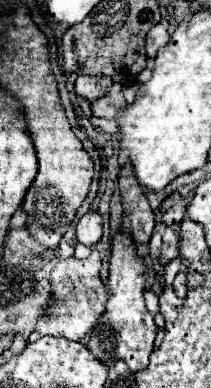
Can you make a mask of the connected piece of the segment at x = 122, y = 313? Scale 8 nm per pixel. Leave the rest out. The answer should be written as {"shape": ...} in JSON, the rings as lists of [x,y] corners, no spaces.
{"shape":[[[119,230],[111,244],[111,260],[109,260],[111,294],[107,298],[105,312],[99,316],[89,342],[89,350],[103,364],[115,364],[117,360],[125,360],[131,372],[139,372],[147,368],[149,356],[153,352],[153,340],[157,336],[157,326],[153,322],[153,316],[145,308],[145,300],[143,300],[145,282],[147,282],[147,264],[143,256],[137,254],[137,246],[133,244],[131,236]]]}

